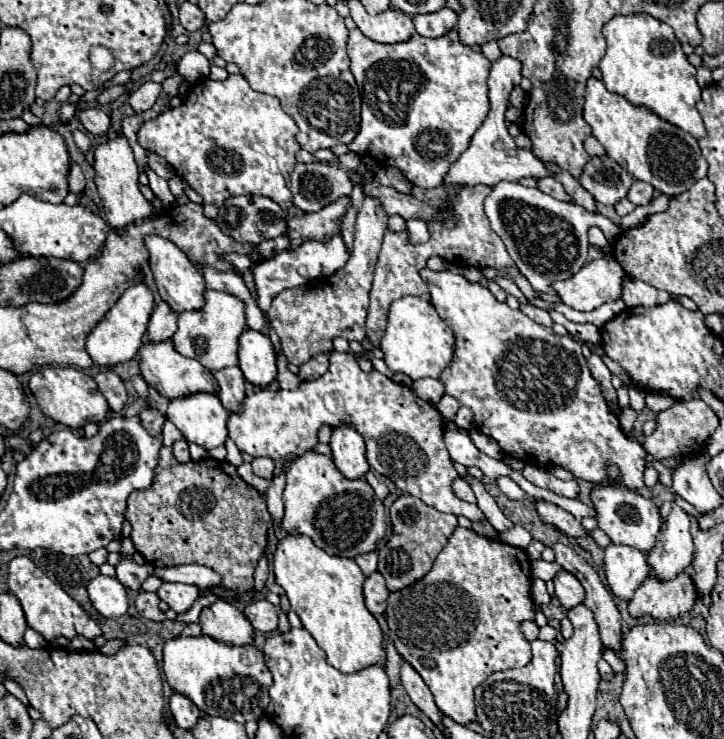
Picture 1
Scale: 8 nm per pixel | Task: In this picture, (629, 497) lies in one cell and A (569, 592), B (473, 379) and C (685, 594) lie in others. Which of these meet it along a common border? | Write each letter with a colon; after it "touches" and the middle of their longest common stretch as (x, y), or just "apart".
A: apart
B: touches (615, 480)
C: apart

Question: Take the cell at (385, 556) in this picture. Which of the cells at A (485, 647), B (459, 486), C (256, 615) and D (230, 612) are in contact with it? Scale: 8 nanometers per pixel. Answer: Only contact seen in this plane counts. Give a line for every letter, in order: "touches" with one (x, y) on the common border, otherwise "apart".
A: touches (430, 568)
B: apart
C: apart
D: apart

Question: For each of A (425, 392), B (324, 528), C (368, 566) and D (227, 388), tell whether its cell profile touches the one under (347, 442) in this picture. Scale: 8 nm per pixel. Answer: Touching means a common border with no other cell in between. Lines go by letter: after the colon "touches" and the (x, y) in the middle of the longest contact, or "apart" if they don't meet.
A: apart
B: touches (342, 473)
C: apart
D: apart

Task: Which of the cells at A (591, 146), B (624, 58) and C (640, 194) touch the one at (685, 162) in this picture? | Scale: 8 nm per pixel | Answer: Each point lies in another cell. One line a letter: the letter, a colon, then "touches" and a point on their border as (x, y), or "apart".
A: touches (600, 143)
B: touches (649, 110)
C: touches (646, 183)

